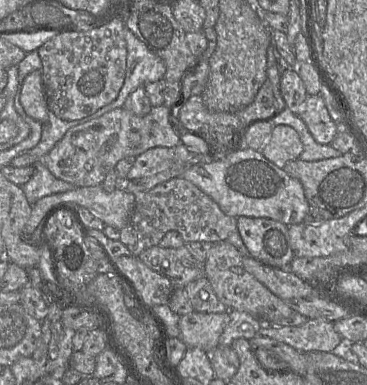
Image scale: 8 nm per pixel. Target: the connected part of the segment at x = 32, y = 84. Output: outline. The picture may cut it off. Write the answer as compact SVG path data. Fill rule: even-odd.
M33 71L25 78L20 100L28 116L41 123L47 122L49 107L42 71Z

